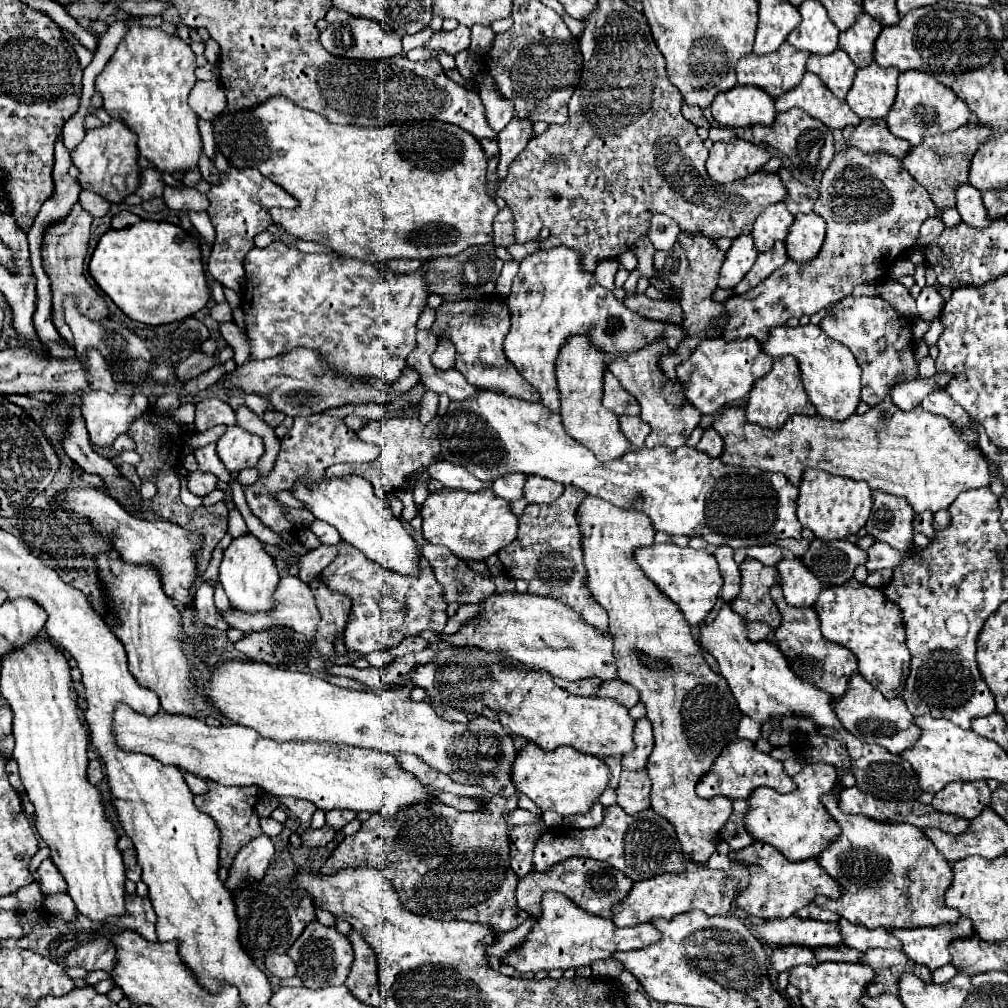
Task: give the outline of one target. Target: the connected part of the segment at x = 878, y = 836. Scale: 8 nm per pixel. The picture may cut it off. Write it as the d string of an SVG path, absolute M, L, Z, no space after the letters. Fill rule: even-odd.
M839 807L831 809L831 817L839 823L841 833L817 861L841 883L843 895L837 901L829 901L825 909L869 929L915 929L957 923L961 913L945 905L953 869L923 831L909 823L887 827L887 823L875 823L865 815L847 815Z

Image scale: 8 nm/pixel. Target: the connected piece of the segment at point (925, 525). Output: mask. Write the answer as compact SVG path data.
M923 511L923 513L915 515L915 519L913 519L913 531L915 533L923 533L923 535L927 535L931 539L935 535L935 529L931 527L931 519L933 519L931 511Z

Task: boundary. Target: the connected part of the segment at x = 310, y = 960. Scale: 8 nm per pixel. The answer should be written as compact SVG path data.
M311 921L299 939L291 945L289 957L297 965L297 975L303 979L305 987L321 989L329 985L343 985L353 963L353 947L345 935L341 935L335 927L321 925L319 921Z

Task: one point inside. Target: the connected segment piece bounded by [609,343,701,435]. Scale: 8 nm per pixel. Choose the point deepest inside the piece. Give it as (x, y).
(660, 399)

